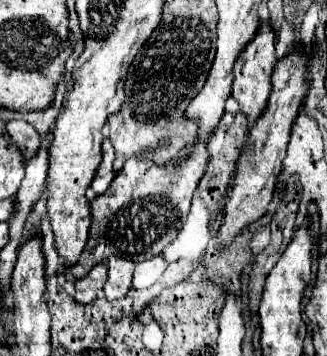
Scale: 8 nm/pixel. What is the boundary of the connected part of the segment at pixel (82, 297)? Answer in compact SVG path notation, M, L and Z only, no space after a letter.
M99 263L81 281L75 283L75 289L77 289L75 301L81 305L95 301L103 289L105 281L107 281L107 263Z

